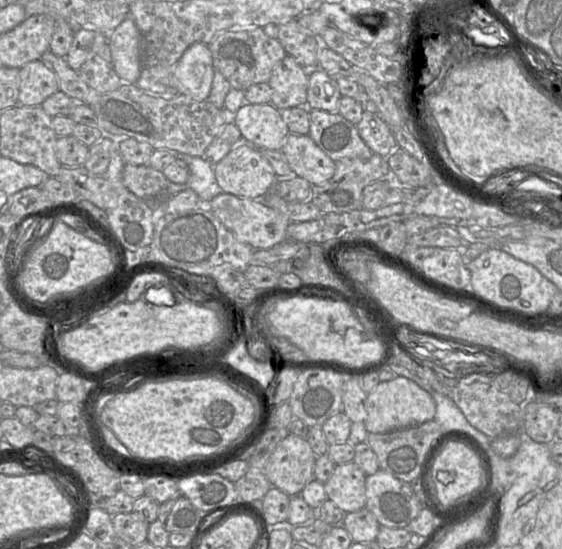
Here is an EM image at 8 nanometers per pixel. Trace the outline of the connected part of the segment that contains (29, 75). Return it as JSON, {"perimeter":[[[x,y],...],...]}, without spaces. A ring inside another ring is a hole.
{"perimeter":[[[41,60],[31,61],[19,69],[19,105],[40,106],[58,90],[54,71]]]}

